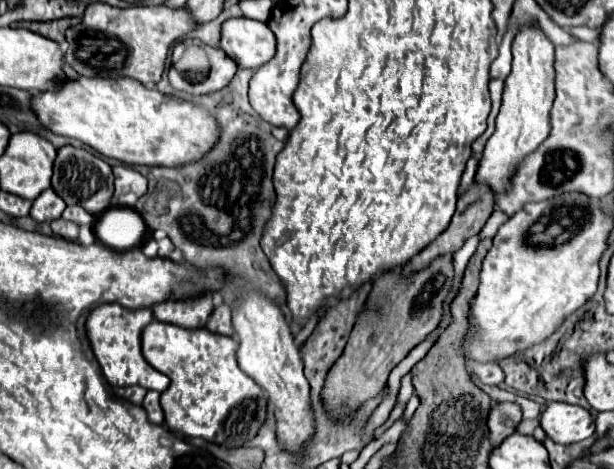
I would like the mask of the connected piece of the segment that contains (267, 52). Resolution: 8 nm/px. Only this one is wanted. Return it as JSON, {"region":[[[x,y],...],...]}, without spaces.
{"region":[[[241,16],[223,24],[221,48],[239,68],[257,70],[275,56],[277,40],[265,22]]]}

